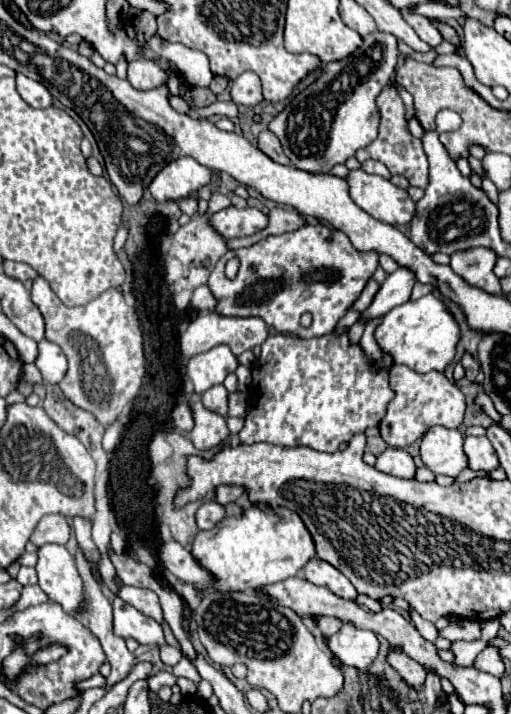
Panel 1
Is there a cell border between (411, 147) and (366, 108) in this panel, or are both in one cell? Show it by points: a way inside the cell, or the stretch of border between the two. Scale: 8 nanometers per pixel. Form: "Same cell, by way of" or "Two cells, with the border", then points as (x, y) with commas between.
Two cells, with the border (355, 157), (360, 149), (365, 149), (377, 139), (381, 113), (376, 101), (384, 87), (391, 84)

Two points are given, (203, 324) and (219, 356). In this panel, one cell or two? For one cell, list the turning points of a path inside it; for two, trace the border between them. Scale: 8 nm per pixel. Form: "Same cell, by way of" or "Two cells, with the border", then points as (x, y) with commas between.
Two cells, with the border (186, 360), (194, 355), (205, 353), (218, 345), (227, 345), (232, 350), (232, 353), (237, 356)

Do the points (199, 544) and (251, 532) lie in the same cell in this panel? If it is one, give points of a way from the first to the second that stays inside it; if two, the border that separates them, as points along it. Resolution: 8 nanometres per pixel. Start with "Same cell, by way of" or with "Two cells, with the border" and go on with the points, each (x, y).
Same cell, by way of (225, 541)

